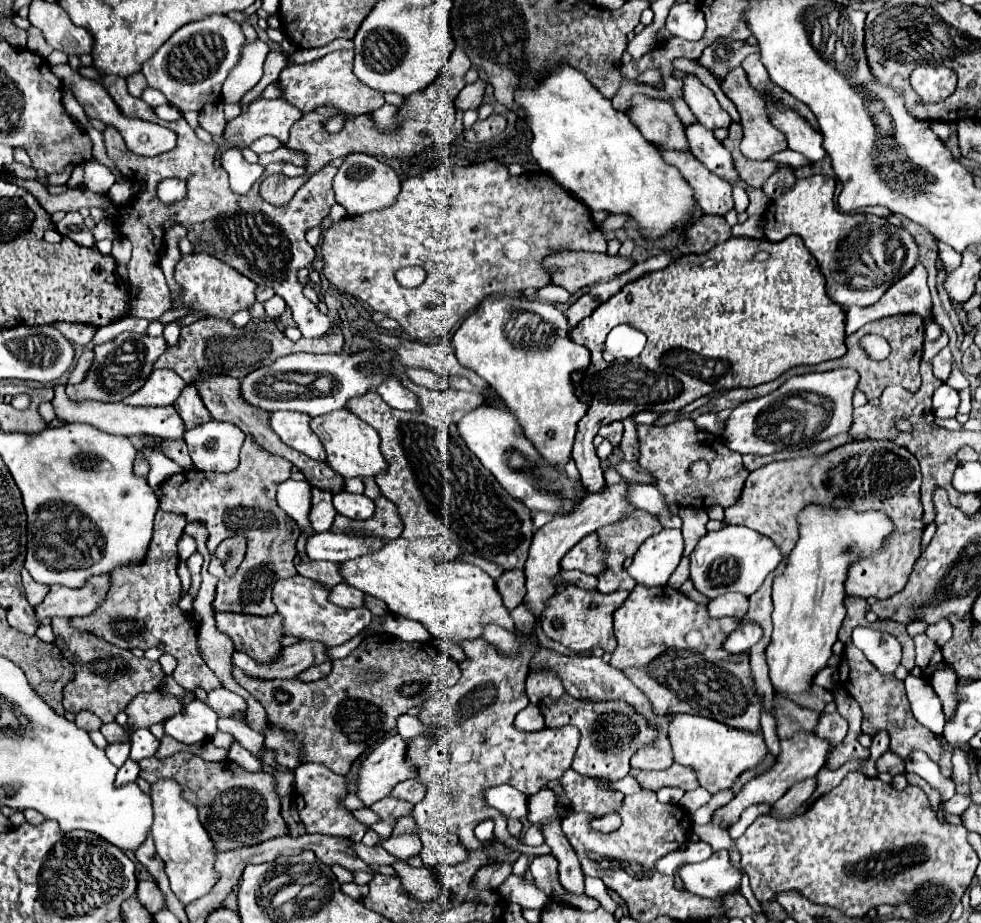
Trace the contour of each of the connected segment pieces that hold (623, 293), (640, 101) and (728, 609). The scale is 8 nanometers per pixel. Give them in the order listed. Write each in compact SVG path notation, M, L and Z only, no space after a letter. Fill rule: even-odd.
M789 236L781 242L729 238L705 254L681 256L667 268L625 284L615 296L603 302L593 316L587 316L571 330L571 340L591 352L589 366L583 372L573 374L573 388L587 404L587 414L577 424L573 460L577 462L581 480L589 492L601 492L605 488L601 460L593 446L593 438L601 426L641 410L659 414L669 410L677 412L711 392L759 386L779 378L793 366L819 364L839 358L847 350L845 310L827 296L825 278L799 236ZM619 324L631 324L641 330L647 336L647 344L633 360L603 360L605 338L611 328Z
M637 94L633 98L633 106L627 112L627 116L641 130L641 134L655 146L689 152L689 144L685 140L685 128L671 104Z
M721 594L709 602L709 614L713 618L733 616L743 620L749 608L749 598L745 594Z

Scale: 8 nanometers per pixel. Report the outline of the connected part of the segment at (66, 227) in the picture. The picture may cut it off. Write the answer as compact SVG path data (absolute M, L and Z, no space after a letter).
M69 212L61 222L55 224L55 228L61 236L69 236L79 246L89 246L89 248L95 246L93 232L85 226L83 216L79 212Z

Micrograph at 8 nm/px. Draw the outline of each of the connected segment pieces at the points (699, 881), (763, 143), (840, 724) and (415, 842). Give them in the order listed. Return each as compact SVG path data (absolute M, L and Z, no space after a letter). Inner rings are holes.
M727 850L715 852L711 858L697 864L685 864L679 876L685 890L703 898L717 898L729 890L735 892L741 882L741 872L729 862Z
M733 68L723 80L721 80L721 90L725 92L725 96L737 106L739 114L741 114L741 126L743 126L743 140L741 140L741 152L749 158L749 160L767 160L771 154L785 150L785 136L771 126L769 114L767 114L767 102L759 96L759 92L755 92L755 88L751 88L747 74L743 72L743 68Z
M821 712L821 720L817 724L817 734L831 740L831 744L841 744L841 740L845 738L847 734L847 720L839 714L839 712L833 712L833 714L827 714L827 712Z
M391 836L385 842L381 842L381 846L385 850L389 850L389 854L393 854L399 860L407 860L411 856L417 856L421 852L421 840L419 836Z

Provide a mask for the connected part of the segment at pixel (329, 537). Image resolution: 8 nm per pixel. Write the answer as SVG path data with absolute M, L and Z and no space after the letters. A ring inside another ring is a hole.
M323 532L307 540L309 560L331 560L345 562L357 556L365 556L385 546L385 538L355 538L345 534Z

